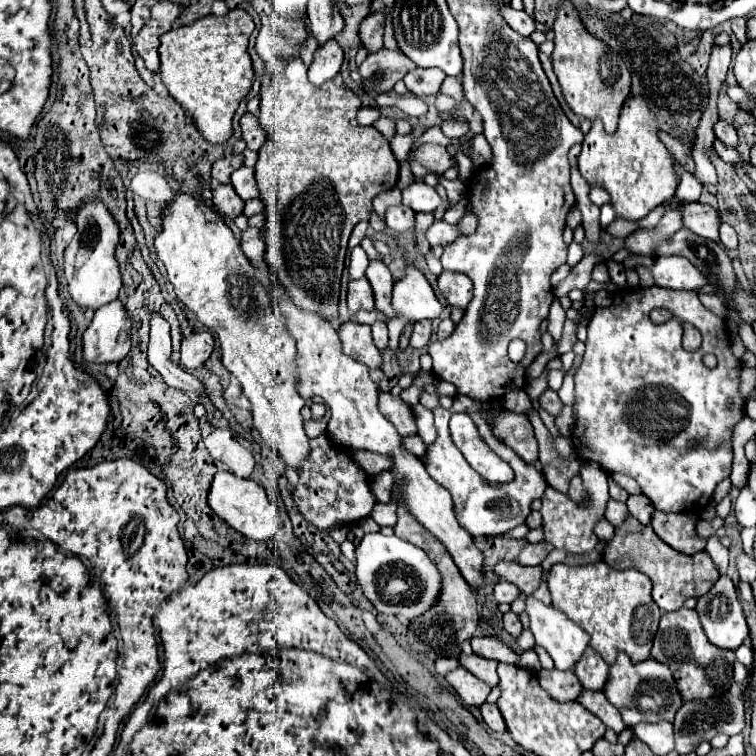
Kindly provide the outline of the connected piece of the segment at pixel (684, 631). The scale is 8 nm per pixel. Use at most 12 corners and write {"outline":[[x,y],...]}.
{"outline":[[695,609],[661,617],[651,657],[685,703],[733,685],[735,653],[707,641]]}

